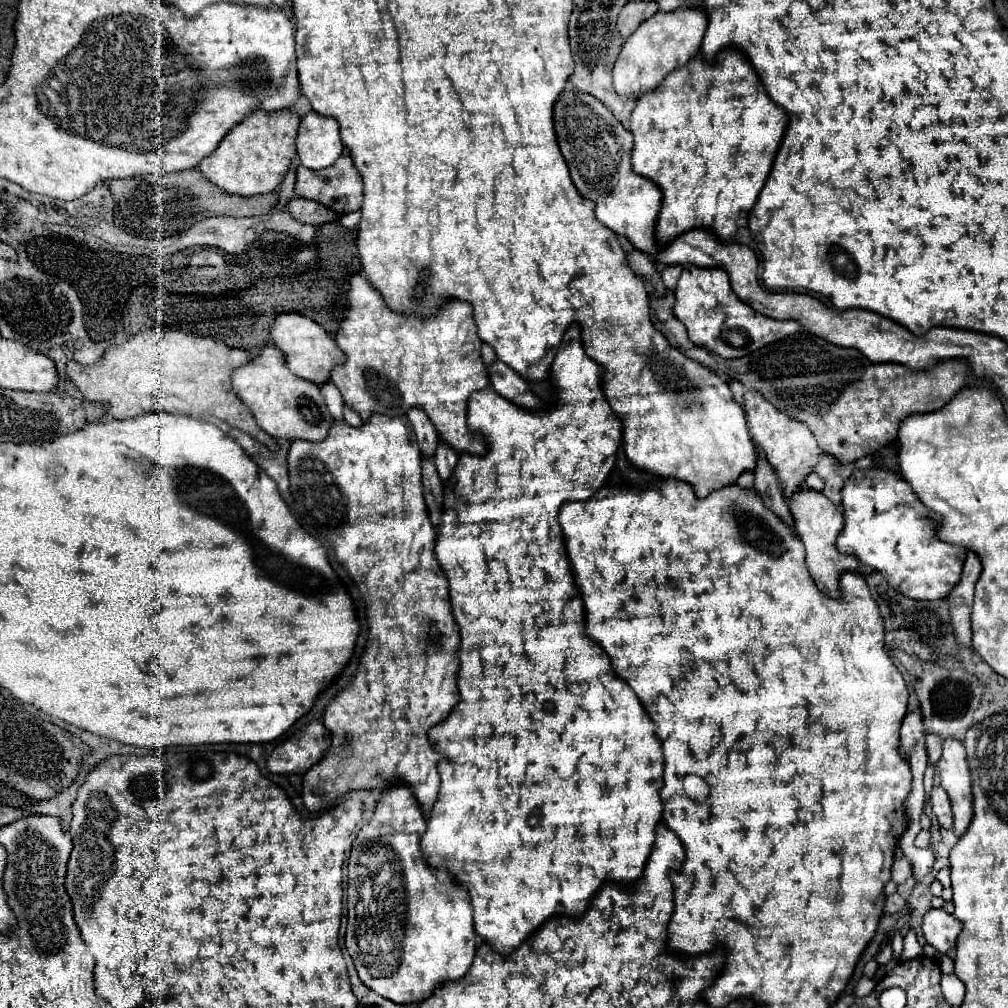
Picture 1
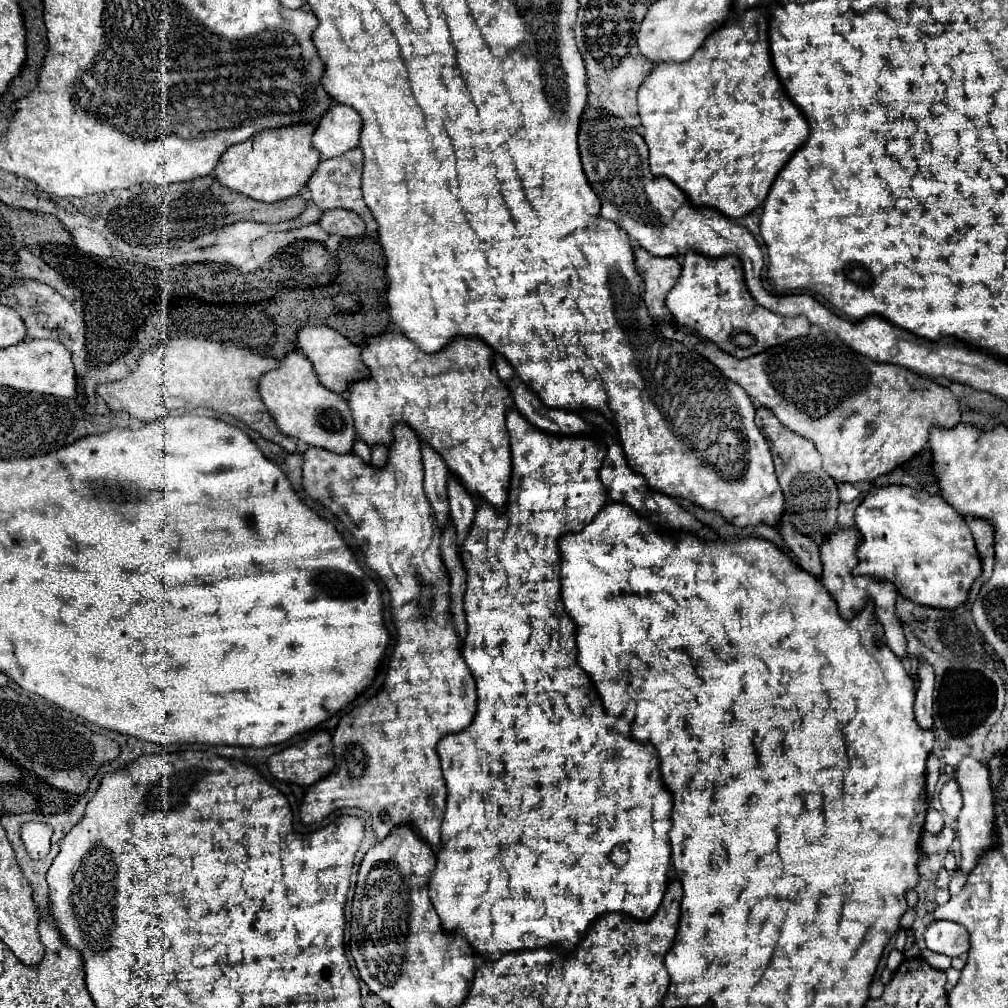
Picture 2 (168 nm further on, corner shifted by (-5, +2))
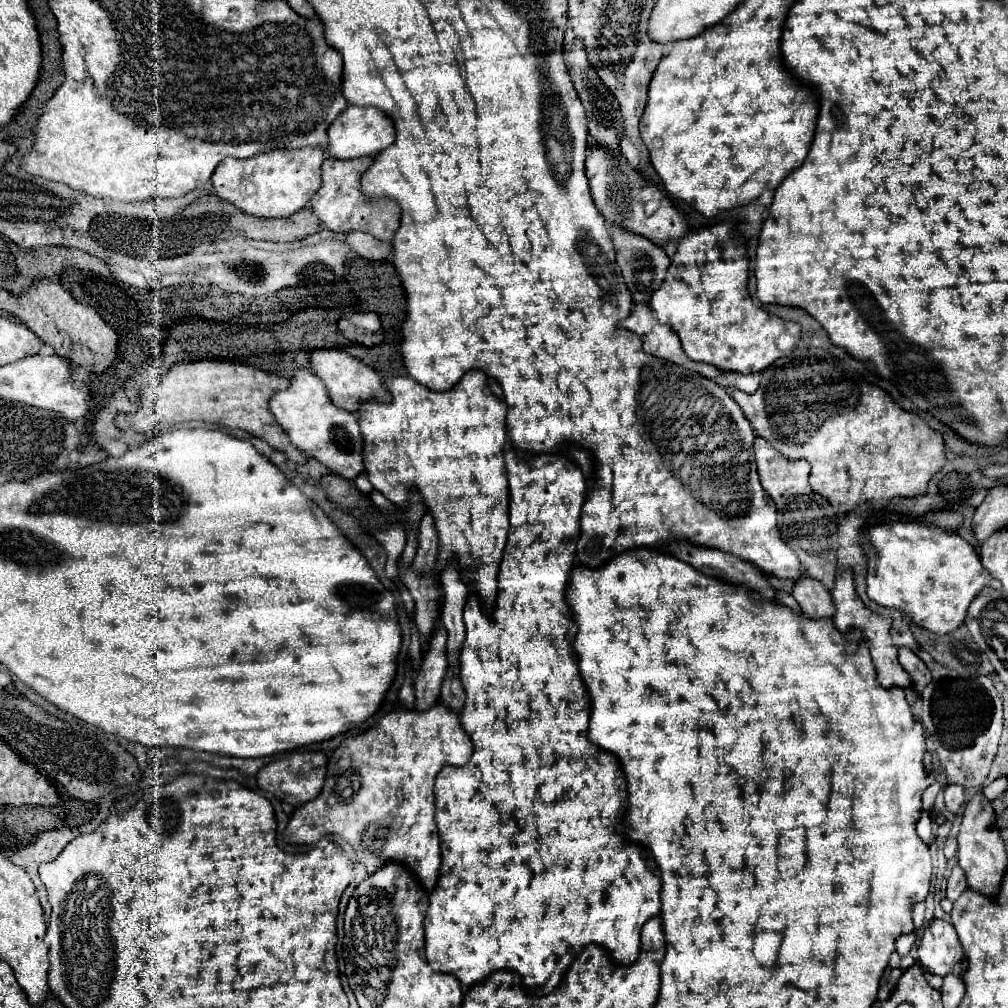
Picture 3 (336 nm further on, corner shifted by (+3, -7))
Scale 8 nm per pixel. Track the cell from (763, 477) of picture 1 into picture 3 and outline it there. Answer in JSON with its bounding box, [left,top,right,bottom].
[792,575,836,619]

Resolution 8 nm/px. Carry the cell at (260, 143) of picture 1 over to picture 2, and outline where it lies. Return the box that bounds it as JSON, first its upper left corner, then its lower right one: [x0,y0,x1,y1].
[216,124,320,202]

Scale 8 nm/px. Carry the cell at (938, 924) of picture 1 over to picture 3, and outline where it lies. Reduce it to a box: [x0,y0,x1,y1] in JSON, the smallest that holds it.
[918,919,964,977]

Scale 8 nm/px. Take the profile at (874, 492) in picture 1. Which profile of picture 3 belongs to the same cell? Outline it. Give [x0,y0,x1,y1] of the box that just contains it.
[866,515,992,633]

